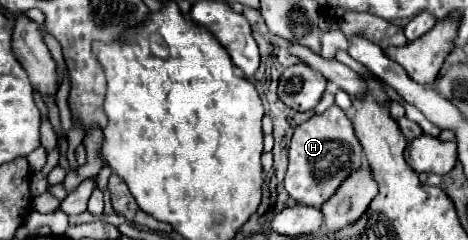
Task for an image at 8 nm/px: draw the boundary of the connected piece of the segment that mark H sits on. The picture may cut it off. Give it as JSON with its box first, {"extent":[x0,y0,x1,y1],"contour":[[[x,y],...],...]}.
{"extent":[286,106,364,206],"contour":[[[330,106],[324,114],[314,114],[310,120],[302,122],[292,136],[288,154],[286,190],[296,202],[308,206],[322,206],[338,186],[364,164],[362,146],[354,134],[352,122],[338,106]]]}

